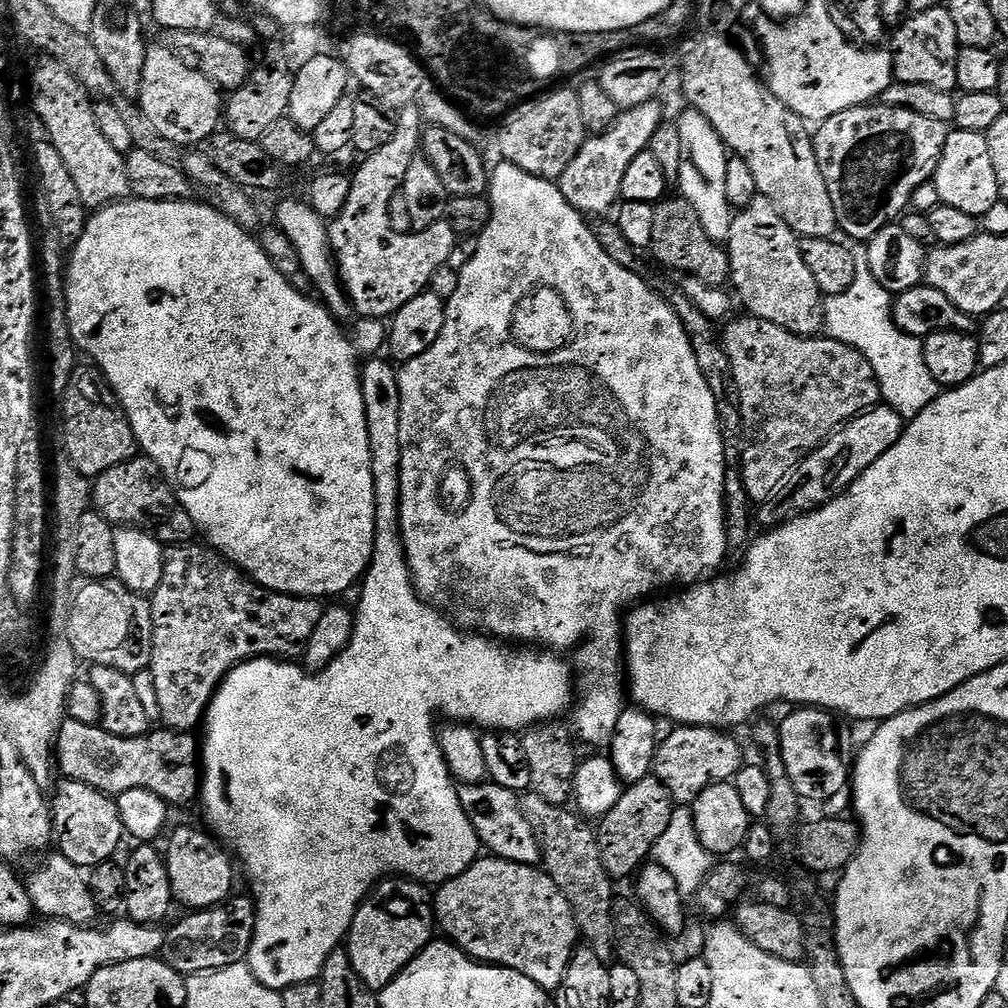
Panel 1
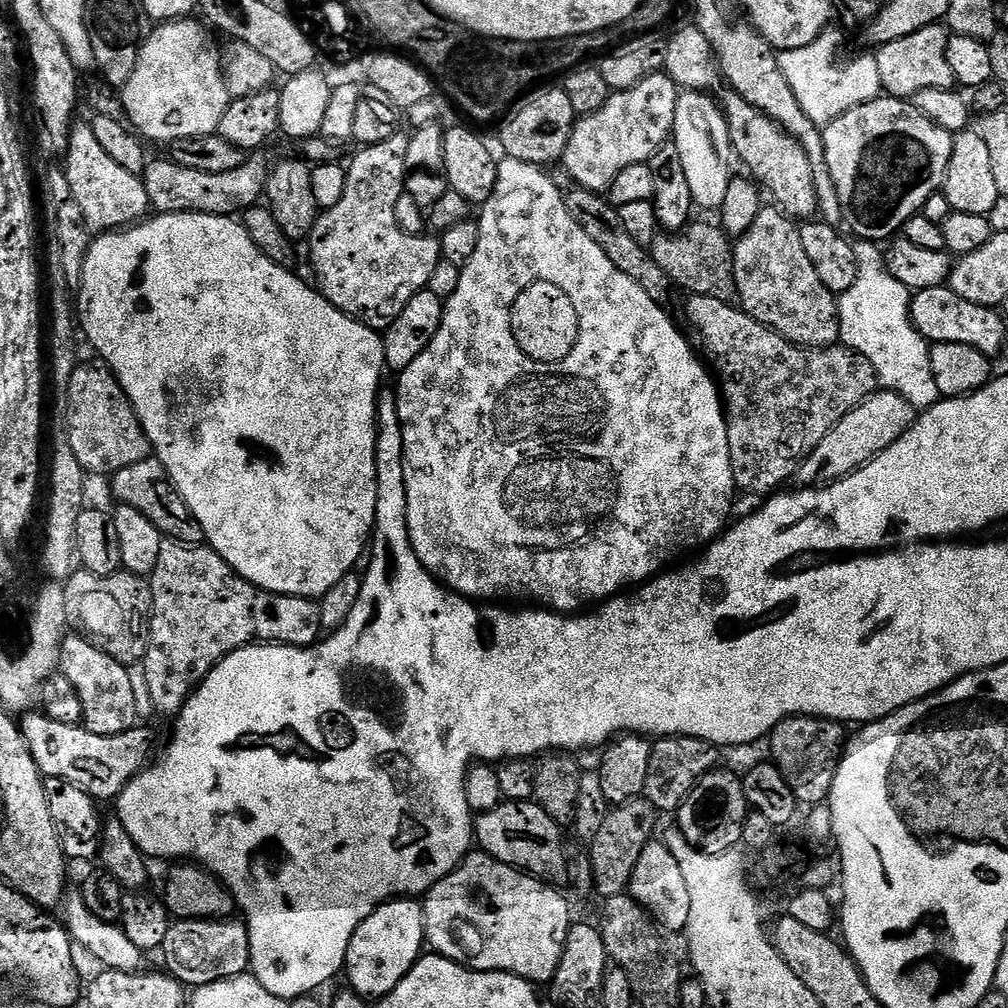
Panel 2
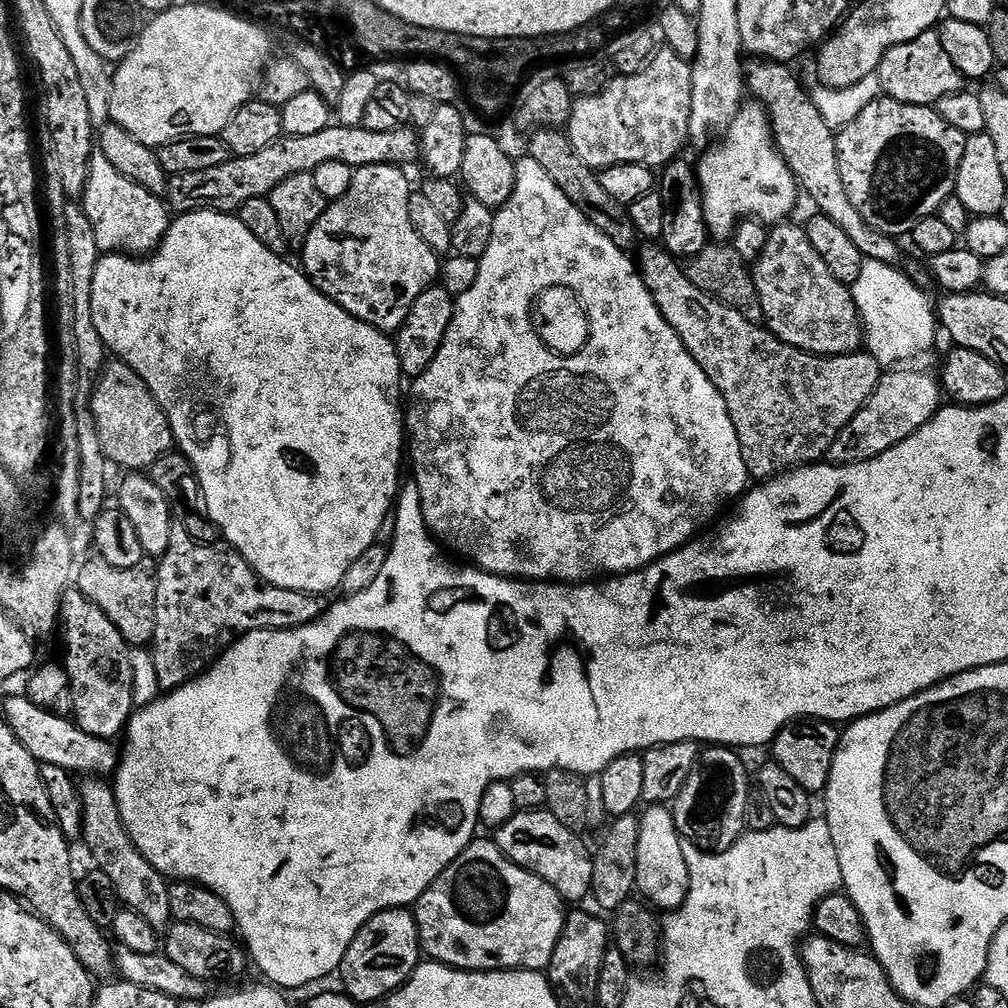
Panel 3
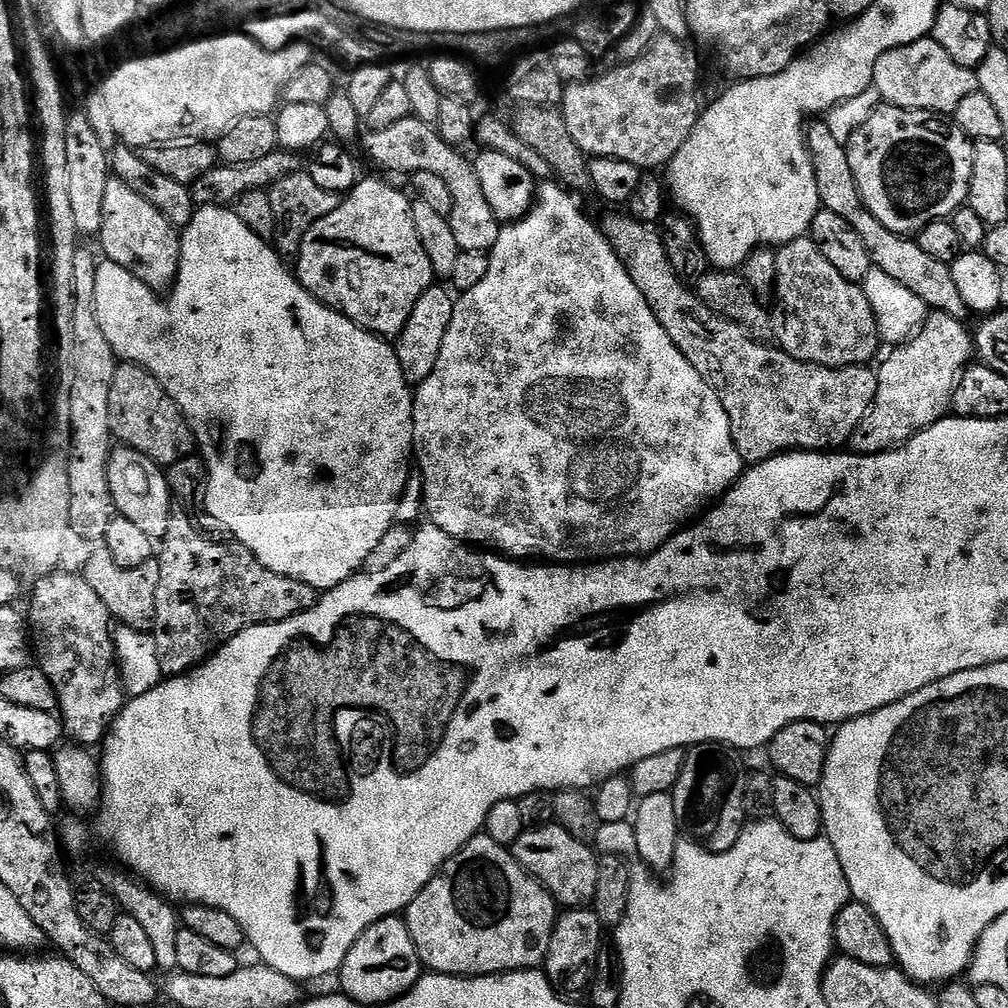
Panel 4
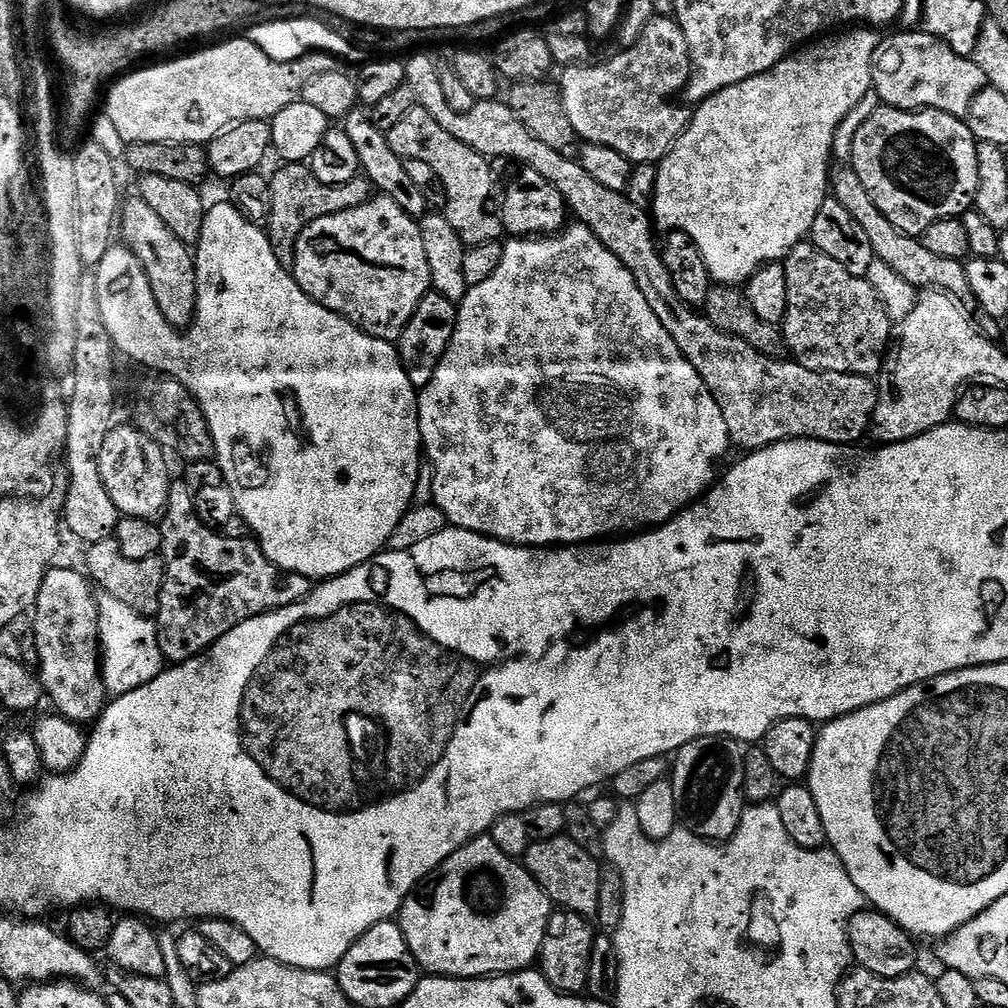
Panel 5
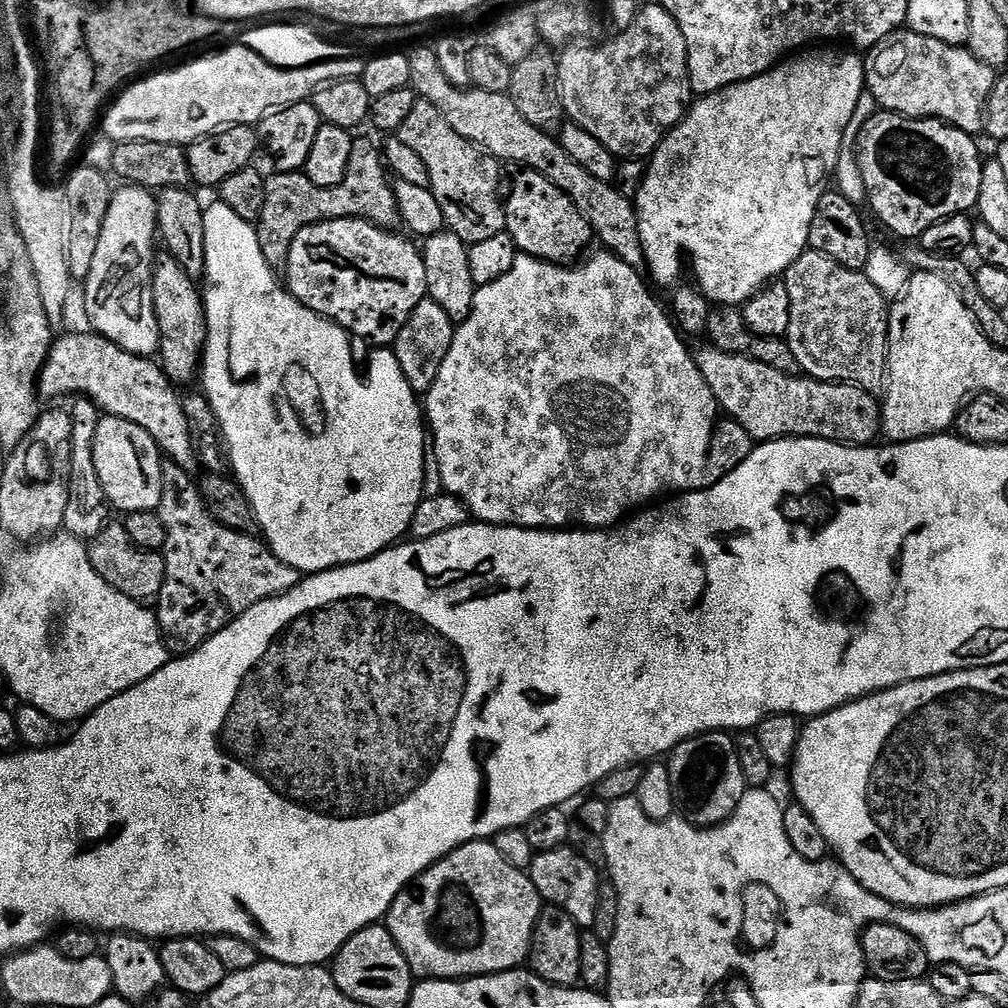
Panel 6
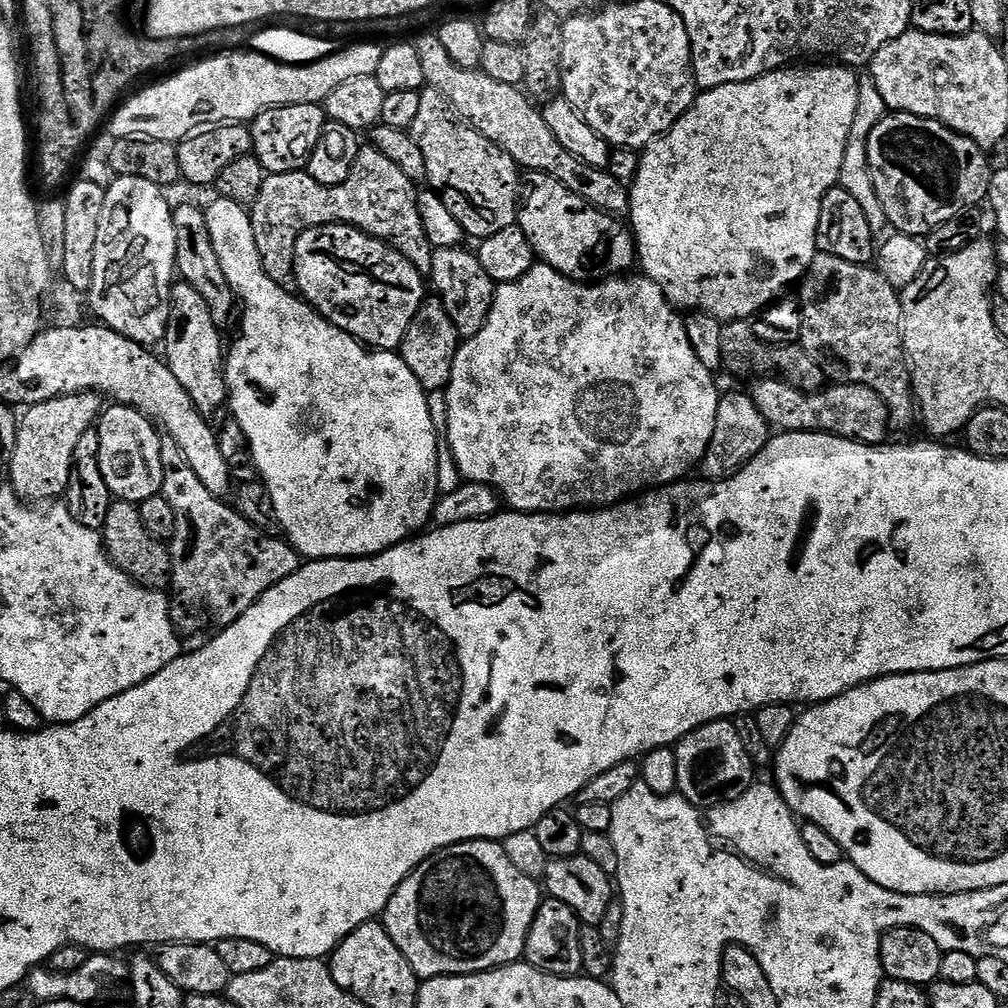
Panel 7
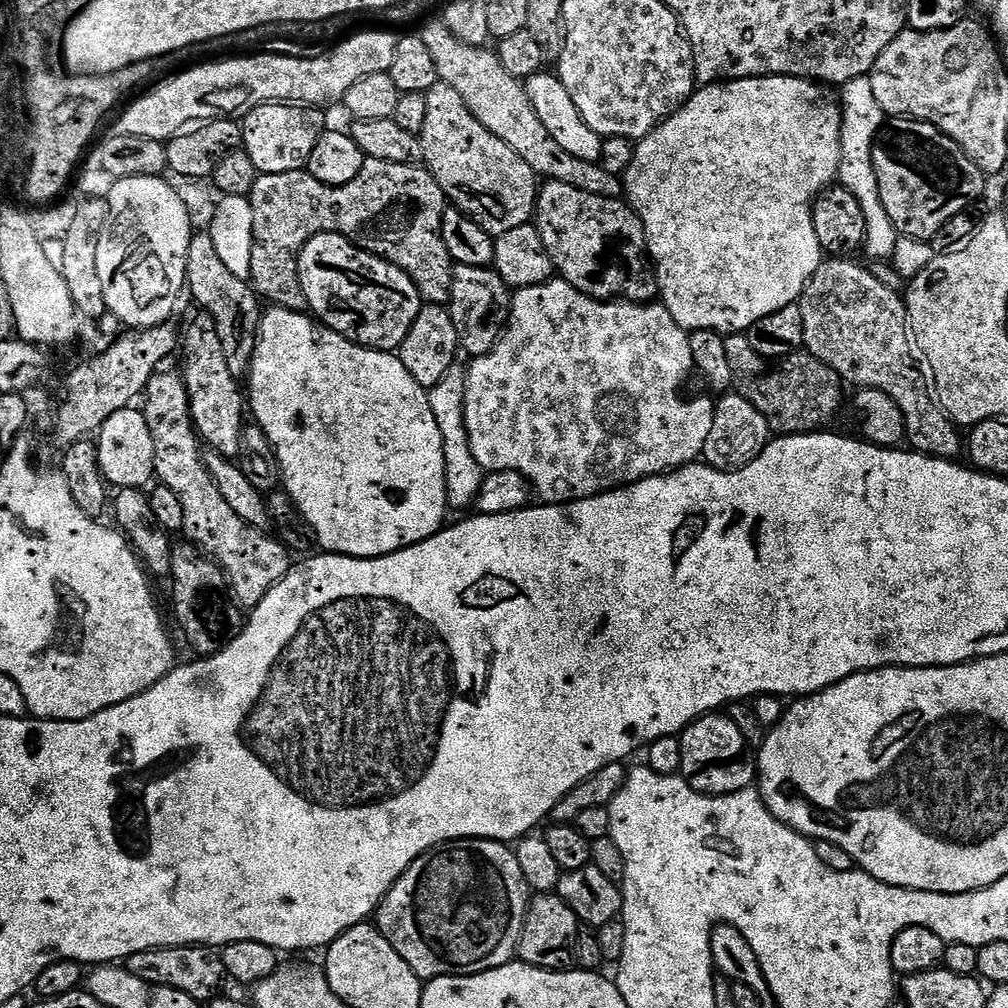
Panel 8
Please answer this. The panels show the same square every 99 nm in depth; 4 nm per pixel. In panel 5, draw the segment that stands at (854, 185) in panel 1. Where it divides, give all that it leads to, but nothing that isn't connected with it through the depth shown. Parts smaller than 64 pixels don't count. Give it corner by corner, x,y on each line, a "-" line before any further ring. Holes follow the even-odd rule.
881,106
862,122
862,130
854,134
850,166
858,174
862,186
866,186
866,194
870,194
877,210
901,234
919,238
926,226
939,220
963,217
975,205
978,194
977,143
967,123
959,116
933,108
903,112
901,108

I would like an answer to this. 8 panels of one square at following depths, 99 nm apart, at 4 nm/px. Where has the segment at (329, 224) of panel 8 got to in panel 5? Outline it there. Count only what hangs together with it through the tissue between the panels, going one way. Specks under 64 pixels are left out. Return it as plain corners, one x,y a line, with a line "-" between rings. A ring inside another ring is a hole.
285,163
276,173
271,173
270,186
270,218
266,225
268,241
278,258
278,262
286,269
291,269
292,254
296,251
296,243
310,222
318,218
326,218
330,214
338,214
342,210
350,210
354,206
362,206
373,195
374,189
367,179
357,178
350,182
342,182
342,186
326,186
314,178
311,167
307,163

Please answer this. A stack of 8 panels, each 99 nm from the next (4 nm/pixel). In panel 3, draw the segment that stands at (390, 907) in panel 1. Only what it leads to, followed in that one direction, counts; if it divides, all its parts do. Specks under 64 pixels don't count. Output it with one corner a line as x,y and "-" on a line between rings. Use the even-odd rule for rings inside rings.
392,908
378,913
362,926
348,947
338,972
344,975
343,991
361,1005
370,1006
375,1000
382,1000
398,991
421,962
422,949
415,915
408,908

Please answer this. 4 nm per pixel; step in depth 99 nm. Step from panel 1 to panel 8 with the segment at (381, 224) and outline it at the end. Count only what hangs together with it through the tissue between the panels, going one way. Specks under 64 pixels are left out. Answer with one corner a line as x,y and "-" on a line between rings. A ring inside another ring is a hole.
323,232
310,238
296,261
298,278
304,291
304,303
315,319
363,348
391,353
399,349
406,334
410,334
410,326
414,326
414,318
418,318
422,307
420,292
401,268
333,232

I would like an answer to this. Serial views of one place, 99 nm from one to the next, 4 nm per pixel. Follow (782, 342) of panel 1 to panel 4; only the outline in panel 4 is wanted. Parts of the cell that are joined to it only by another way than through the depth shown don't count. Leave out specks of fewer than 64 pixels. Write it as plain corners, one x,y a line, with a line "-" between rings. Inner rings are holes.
624,210
609,212
612,213
602,223
604,237
630,274
634,286
638,286
642,298
646,298
662,330
670,334
670,342
678,346
690,366
694,366
694,370
698,370
698,374
702,374
702,378
718,394
730,418
732,441
745,465
760,464
763,460
769,460
789,450
827,452
843,449
847,445
878,394
878,378
871,367
855,364
849,368
823,368
817,364
804,364
795,360
783,348
756,340
740,324
730,322
710,310
710,306
703,304
695,291
674,274
674,266
670,266
670,258
664,249
660,232
655,227
635,220

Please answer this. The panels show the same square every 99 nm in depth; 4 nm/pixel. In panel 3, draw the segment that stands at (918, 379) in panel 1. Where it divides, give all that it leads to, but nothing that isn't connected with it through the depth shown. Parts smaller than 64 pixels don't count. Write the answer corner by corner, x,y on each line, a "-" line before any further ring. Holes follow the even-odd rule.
865,260
862,266
862,274
857,278
851,285
850,291
852,294
852,300
856,304
856,313
860,316
860,327
863,329
863,339
862,344
866,349
869,356
873,356
875,360
882,366
904,366
907,360
912,360
915,356
920,356
932,343
936,340
936,332
938,333
938,326
936,323
936,316
934,313
934,304
928,301
928,296
911,280
908,276
903,276
899,272
899,267
896,264
887,264
886,262
874,262
873,260

